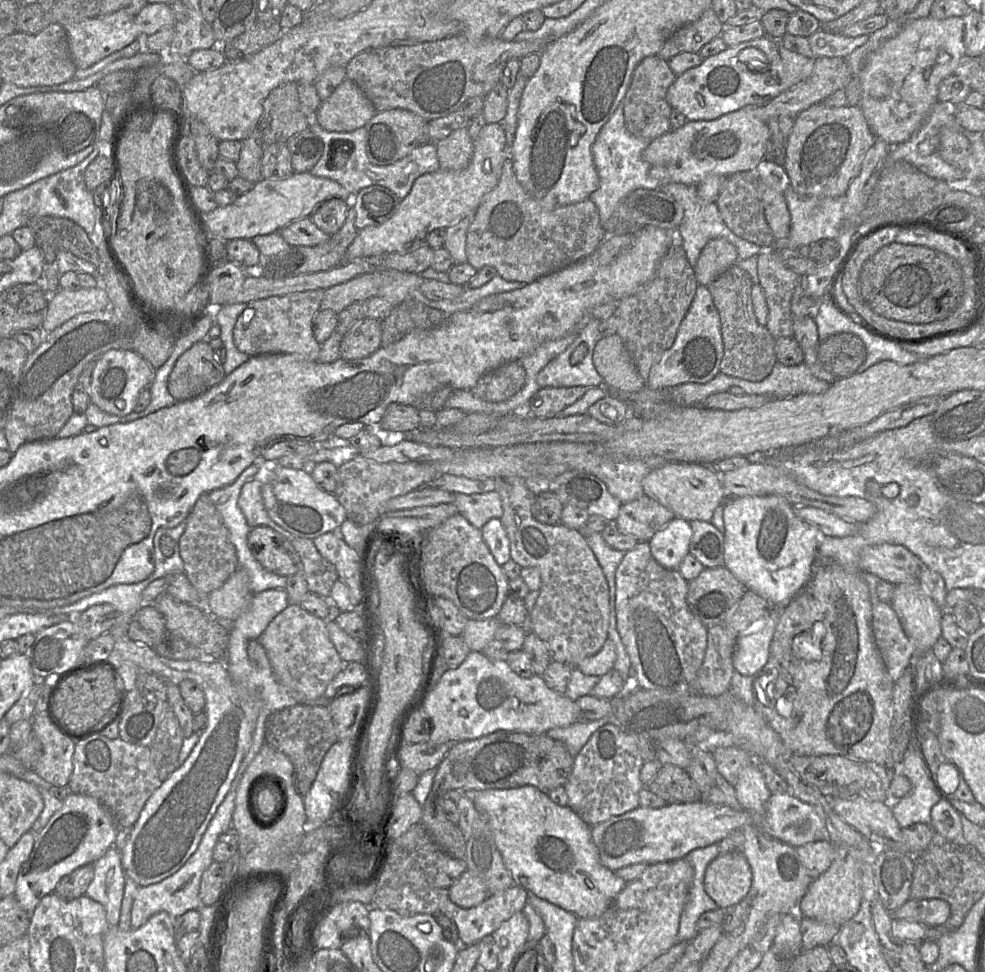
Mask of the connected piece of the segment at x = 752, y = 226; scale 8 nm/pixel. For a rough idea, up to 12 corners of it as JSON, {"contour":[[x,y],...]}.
{"contour":[[755,170],[725,178],[716,204],[734,234],[772,249]]}

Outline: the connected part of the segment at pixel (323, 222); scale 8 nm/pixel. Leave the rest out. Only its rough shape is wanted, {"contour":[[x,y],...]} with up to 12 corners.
{"contour":[[331,198],[310,218],[331,236],[343,226],[349,200]]}

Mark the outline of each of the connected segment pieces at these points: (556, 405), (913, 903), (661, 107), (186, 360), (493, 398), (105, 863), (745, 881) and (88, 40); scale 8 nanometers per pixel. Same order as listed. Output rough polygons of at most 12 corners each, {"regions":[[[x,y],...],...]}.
{"regions":[[[581,386],[540,388],[525,411],[552,418],[586,391]],[[908,899],[891,913],[936,927],[951,914],[942,899]],[[658,55],[634,69],[623,99],[627,131],[655,140],[671,129],[676,75]],[[204,340],[177,359],[167,388],[193,399],[225,377]],[[510,361],[486,372],[470,391],[502,402],[521,390],[526,372]],[[109,848],[93,866],[85,895],[117,926],[126,880],[121,850]],[[743,851],[719,854],[704,889],[726,910],[746,897],[751,867]],[[118,11],[63,26],[76,69],[140,38]]]}

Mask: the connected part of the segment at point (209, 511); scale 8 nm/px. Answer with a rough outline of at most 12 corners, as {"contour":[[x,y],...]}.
{"contour":[[208,493],[179,540],[185,575],[205,595],[238,568]]}

